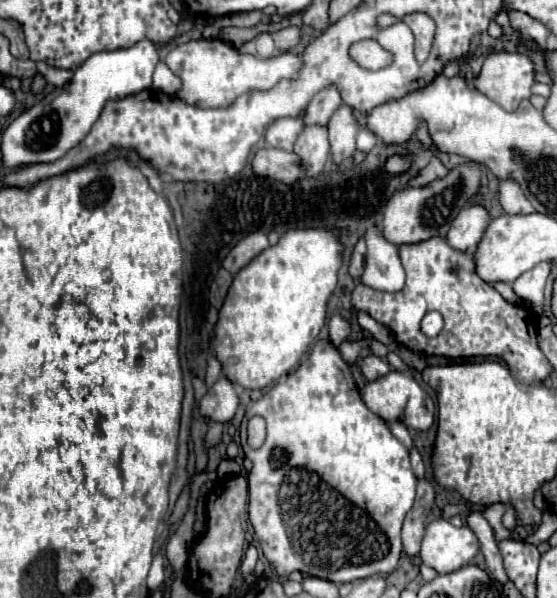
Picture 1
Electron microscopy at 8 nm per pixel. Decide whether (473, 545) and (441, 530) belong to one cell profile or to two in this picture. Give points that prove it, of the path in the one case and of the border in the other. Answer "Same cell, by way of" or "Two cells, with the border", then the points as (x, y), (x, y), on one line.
Same cell, by way of (464, 549), (449, 529)

